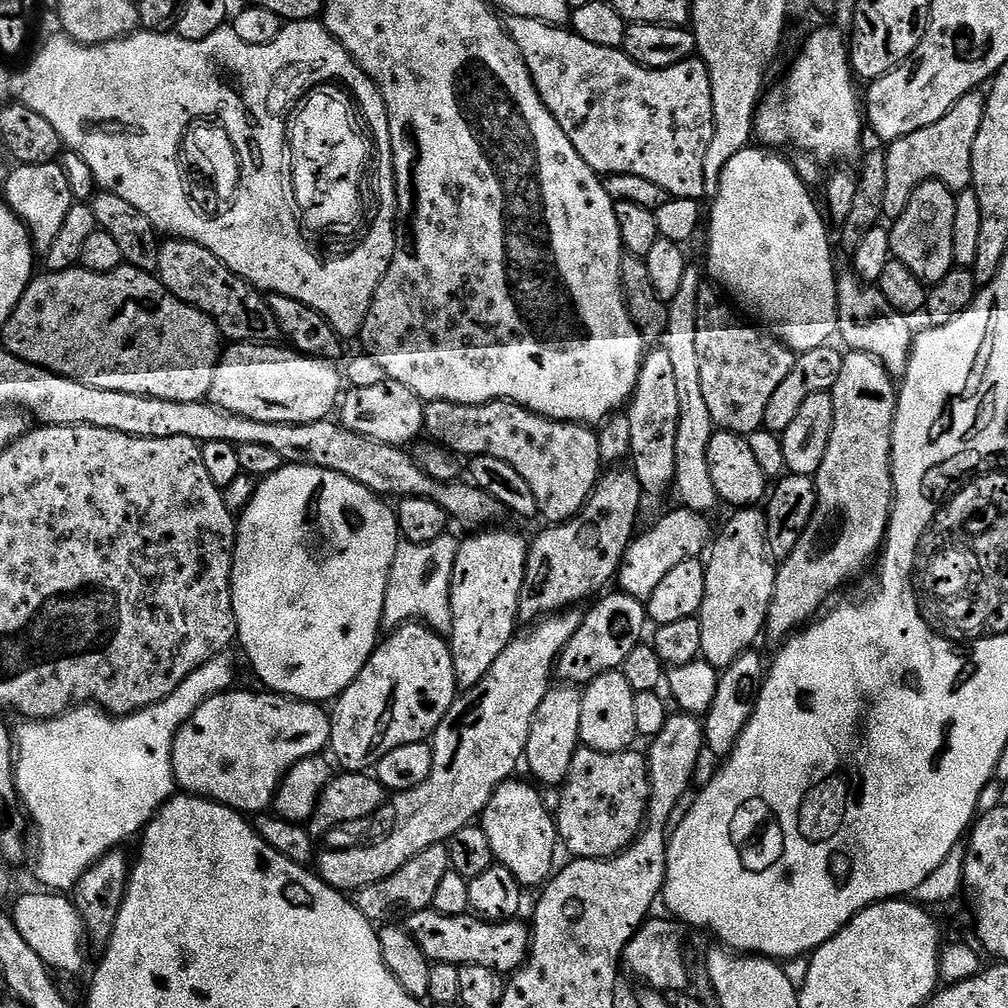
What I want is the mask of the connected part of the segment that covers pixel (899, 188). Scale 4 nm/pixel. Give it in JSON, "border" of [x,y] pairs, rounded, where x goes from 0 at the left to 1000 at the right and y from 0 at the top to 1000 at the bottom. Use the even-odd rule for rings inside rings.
{"border":[[[969,89],[950,97],[948,104],[940,110],[927,125],[907,129],[895,137],[884,140],[879,147],[879,197],[875,200],[877,218],[884,220],[892,216],[903,200],[903,192],[913,183],[921,179],[934,179],[938,185],[950,191],[964,185],[964,146],[966,137],[976,116],[978,95]]]}

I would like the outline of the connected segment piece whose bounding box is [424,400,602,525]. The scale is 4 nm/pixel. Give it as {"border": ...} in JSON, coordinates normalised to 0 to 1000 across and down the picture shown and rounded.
{"border":[[[491,397],[485,401],[424,398],[421,429],[426,438],[434,438],[457,454],[489,452],[510,462],[510,466],[522,474],[526,486],[530,486],[534,509],[544,515],[545,521],[561,520],[573,511],[597,471],[593,432],[586,424],[544,417],[505,397]]]}

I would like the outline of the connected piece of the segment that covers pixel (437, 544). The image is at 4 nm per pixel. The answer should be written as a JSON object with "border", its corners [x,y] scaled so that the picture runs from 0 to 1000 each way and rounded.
{"border":[[[448,530],[431,534],[431,538],[422,540],[399,538],[395,542],[383,581],[380,618],[382,624],[392,625],[398,619],[416,617],[424,619],[430,627],[447,628],[446,585],[450,569],[450,554],[455,545],[453,533],[448,533]]]}

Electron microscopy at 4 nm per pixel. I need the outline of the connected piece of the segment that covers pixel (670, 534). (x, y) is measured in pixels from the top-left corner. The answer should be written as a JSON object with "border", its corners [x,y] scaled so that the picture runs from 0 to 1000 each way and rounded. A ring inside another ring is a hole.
{"border":[[[671,502],[648,524],[640,528],[638,525],[628,532],[615,559],[615,566],[611,569],[610,578],[614,586],[630,595],[642,597],[645,589],[649,589],[649,584],[657,578],[657,573],[661,573],[661,569],[665,569],[673,558],[695,555],[703,547],[708,535],[708,524],[702,521],[702,516],[703,513],[697,508],[686,508],[684,504]]]}

